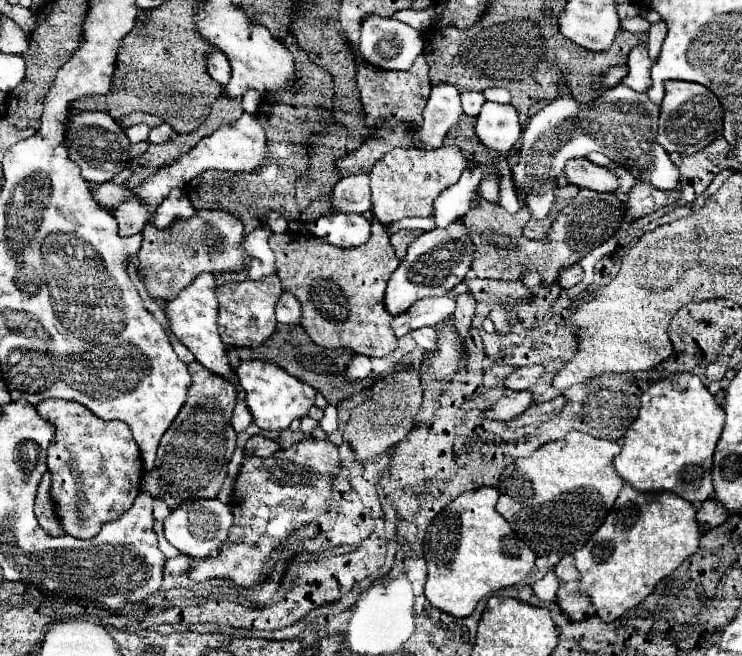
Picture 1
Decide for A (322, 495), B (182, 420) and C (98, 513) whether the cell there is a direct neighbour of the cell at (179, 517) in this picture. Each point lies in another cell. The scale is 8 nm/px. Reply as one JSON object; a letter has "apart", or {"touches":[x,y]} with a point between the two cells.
{"A":{"touches":[225,541]},"B":{"touches":[193,499]},"C":"apart"}

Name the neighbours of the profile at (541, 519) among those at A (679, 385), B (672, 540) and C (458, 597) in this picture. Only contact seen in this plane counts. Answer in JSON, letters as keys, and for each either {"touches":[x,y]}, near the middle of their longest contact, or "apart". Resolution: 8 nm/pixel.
{"A":{"touches":[615,467]},"B":{"touches":[604,520]},"C":{"touches":[514,530]}}

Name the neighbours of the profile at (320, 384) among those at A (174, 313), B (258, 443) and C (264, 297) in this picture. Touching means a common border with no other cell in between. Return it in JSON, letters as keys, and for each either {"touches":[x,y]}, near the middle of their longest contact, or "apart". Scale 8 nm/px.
{"A":{"touches":[228,360]},"B":"apart","C":{"touches":[257,345]}}

